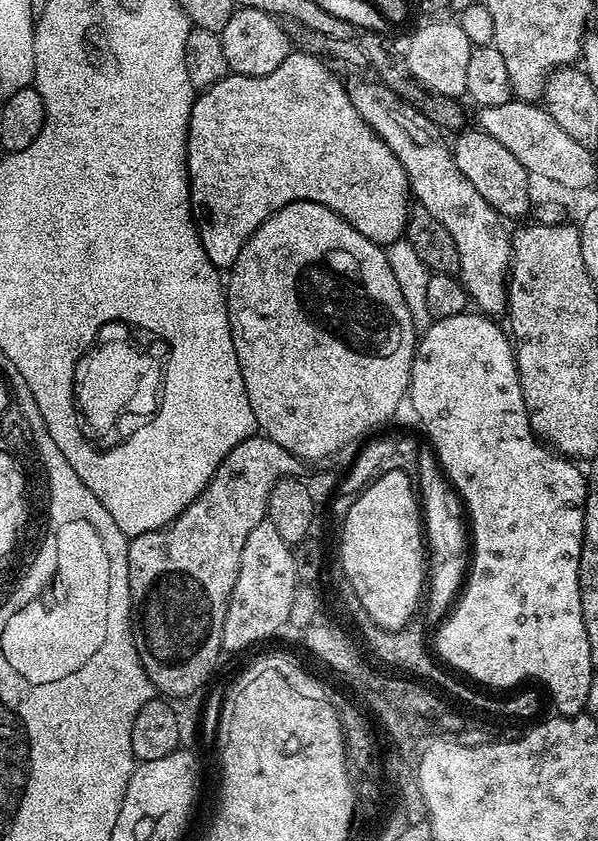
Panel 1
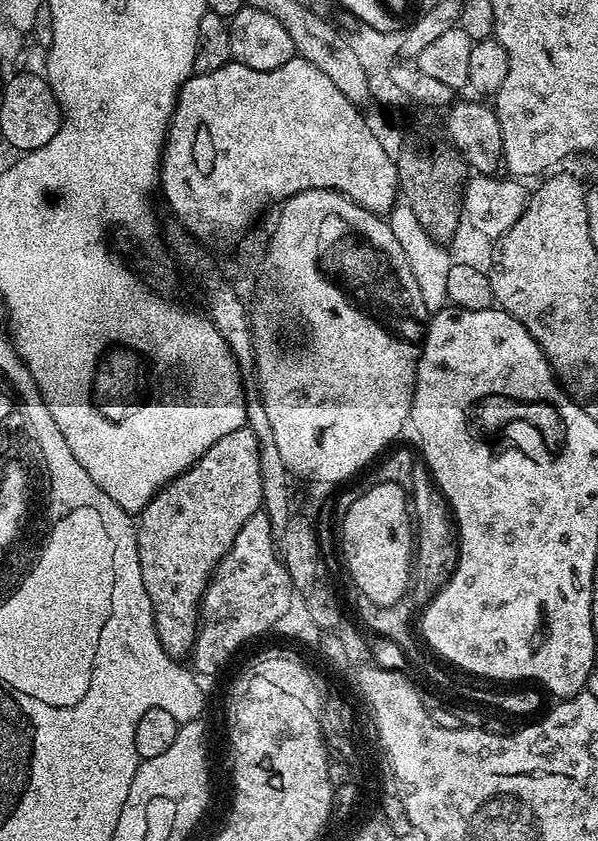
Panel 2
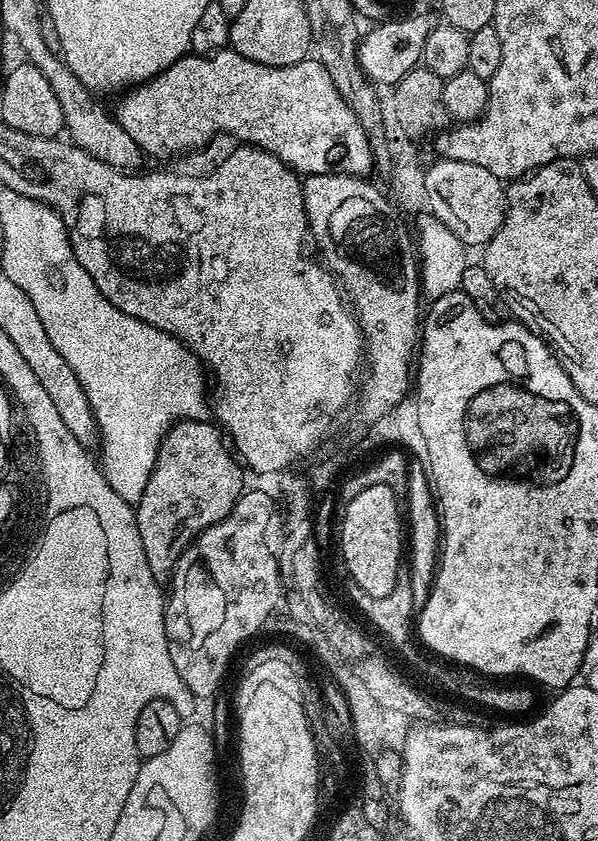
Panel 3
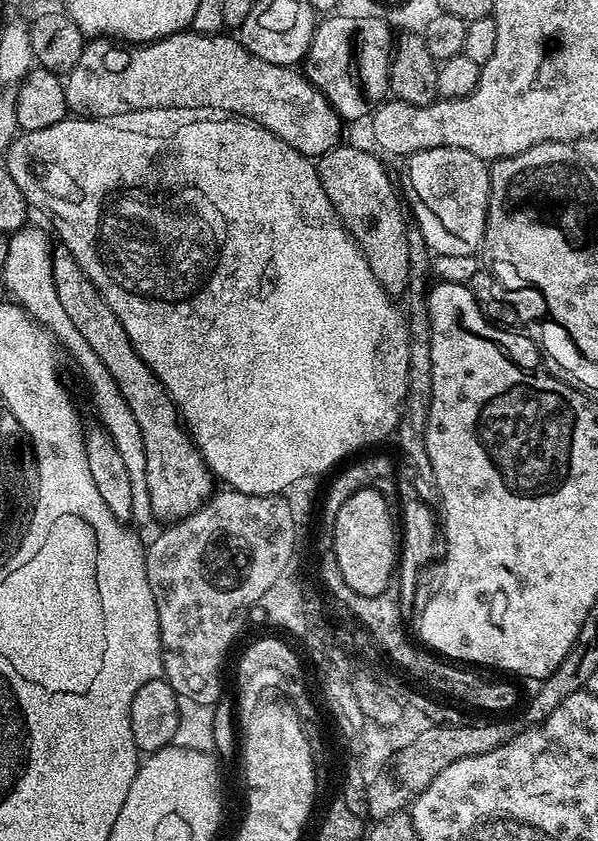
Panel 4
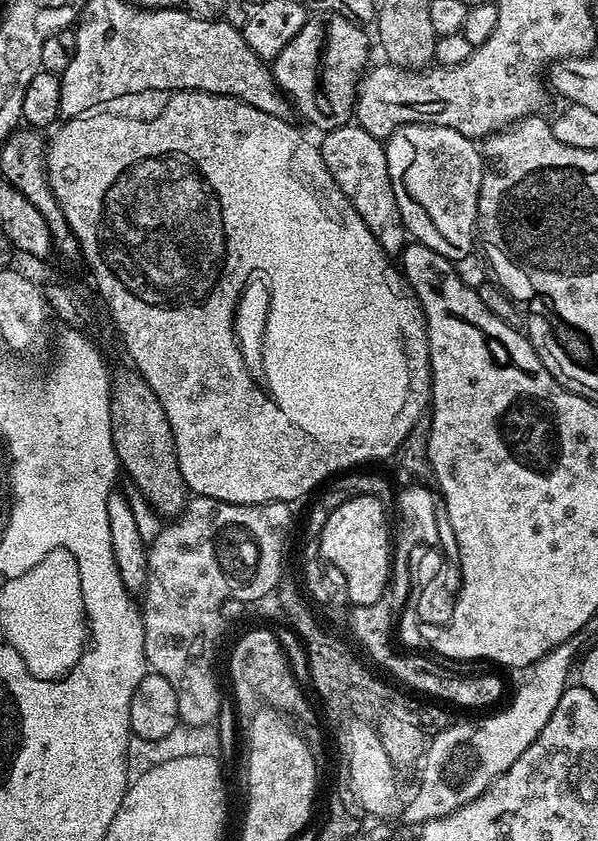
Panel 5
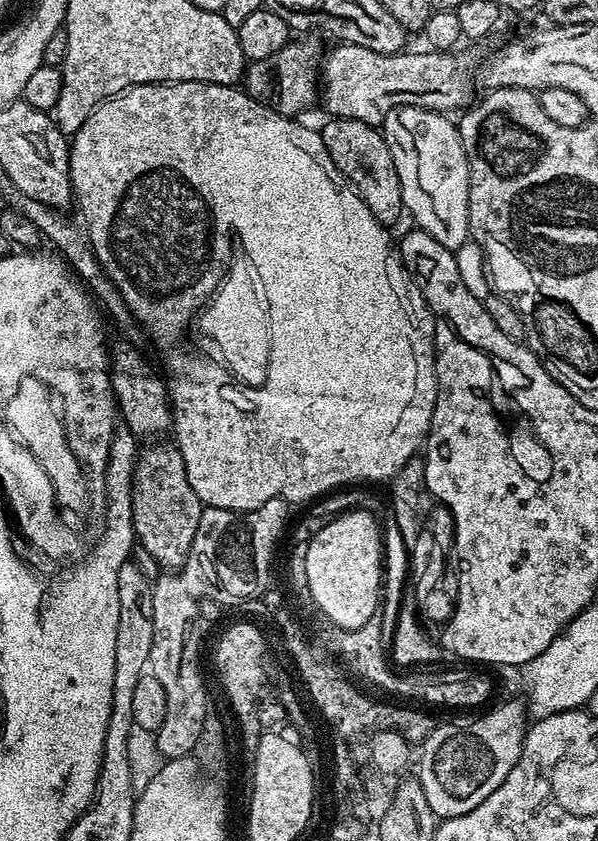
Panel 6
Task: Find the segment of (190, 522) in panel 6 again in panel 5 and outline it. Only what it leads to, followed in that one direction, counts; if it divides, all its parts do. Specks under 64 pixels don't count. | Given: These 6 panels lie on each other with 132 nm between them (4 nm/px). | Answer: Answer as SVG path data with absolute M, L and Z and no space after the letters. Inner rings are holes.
M125 366L113 375L111 394L111 437L114 438L116 458L124 474L134 482L133 487L147 498L156 513L174 518L184 511L188 491L178 469L176 443L166 421L160 399L136 369Z

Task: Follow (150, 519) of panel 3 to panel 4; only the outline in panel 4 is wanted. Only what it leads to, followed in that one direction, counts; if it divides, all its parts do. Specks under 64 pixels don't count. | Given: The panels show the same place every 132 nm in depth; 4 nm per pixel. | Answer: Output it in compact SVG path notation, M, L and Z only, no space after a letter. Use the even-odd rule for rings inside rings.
M56 246L52 249L52 273L54 274L54 290L58 290L58 302L62 302L62 310L66 310L66 318L74 322L74 327L86 338L90 350L98 354L102 366L116 380L118 390L122 398L130 406L134 418L140 427L140 433L144 439L144 449L146 450L146 490L150 490L150 506L153 517L160 522L175 522L194 514L202 505L214 495L214 477L212 471L206 466L206 462L201 458L200 451L196 449L196 443L189 436L187 428L184 427L172 399L165 392L160 380L142 362L142 358L134 350L130 338L126 338L126 330L122 330L122 322L114 318L114 310L106 306L106 298L98 294L98 286L86 278L86 270L78 266L78 258L63 246Z

